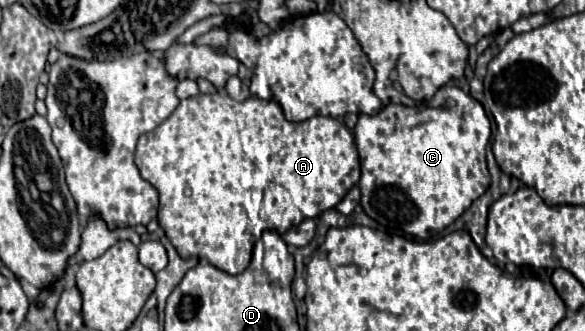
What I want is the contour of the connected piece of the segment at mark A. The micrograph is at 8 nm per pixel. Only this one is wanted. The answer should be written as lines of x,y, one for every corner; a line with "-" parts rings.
215,92
215,94
199,94
193,98
185,98
179,102
179,106
175,108
175,112
161,122
153,132
143,134
137,142
137,154
135,154
135,162
139,166
141,176
151,182
161,198
159,204
159,224
165,230
167,238
171,240
171,244
177,248
181,258
191,258
191,256
203,256
207,258
213,266
217,266
219,270
227,272
227,274
241,274
251,260
251,250
255,242
262,236
266,230
273,230
279,234
285,234
289,228
301,224
301,220
307,218
317,218
319,214
323,214
329,208
335,208
341,202
341,196
345,196
345,192
349,192
349,188
353,188
353,184
359,182
359,156
355,150
355,142
353,142
353,134
349,132
349,128
335,120
335,118
325,118
325,116
313,116
305,122
289,122
283,116
281,106
275,100
261,100
261,98
247,98
243,102
237,102
233,98
229,98
223,92

